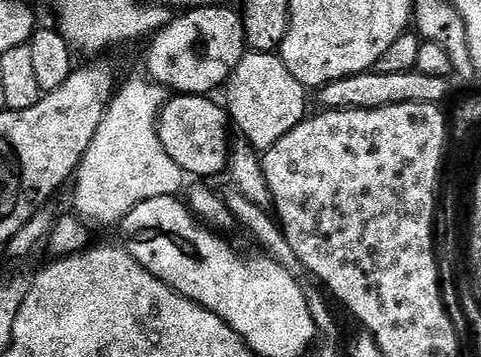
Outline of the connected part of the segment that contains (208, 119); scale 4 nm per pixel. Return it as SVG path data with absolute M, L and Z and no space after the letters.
M178 94L162 107L160 133L164 148L180 164L183 174L195 174L198 180L210 180L213 174L225 175L230 165L232 123L227 107L214 100L204 94Z

